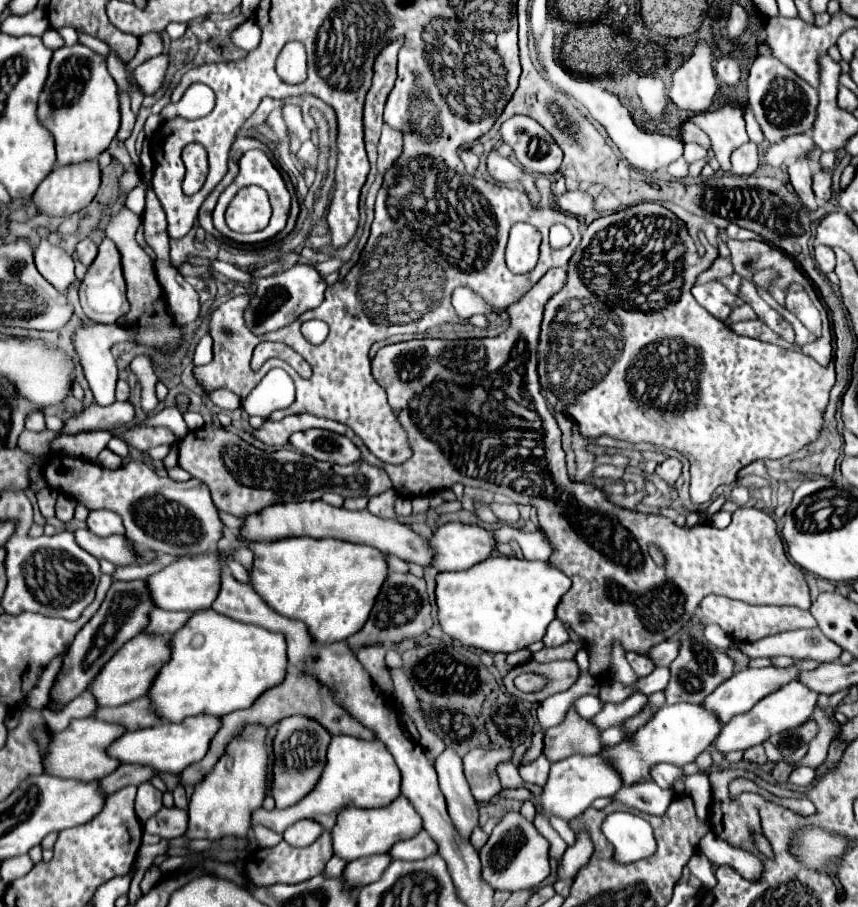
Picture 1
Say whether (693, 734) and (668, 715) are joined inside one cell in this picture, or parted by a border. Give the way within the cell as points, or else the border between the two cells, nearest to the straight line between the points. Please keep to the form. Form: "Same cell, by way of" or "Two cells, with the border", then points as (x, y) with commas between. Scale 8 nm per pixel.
Same cell, by way of (681, 728)

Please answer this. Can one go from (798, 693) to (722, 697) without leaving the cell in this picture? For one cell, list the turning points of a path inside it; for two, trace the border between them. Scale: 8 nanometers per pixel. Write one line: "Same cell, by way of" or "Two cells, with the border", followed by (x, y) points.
Two cells, with the border (724, 723), (729, 722), (737, 714), (750, 712), (759, 700), (776, 692), (785, 684), (800, 681)

